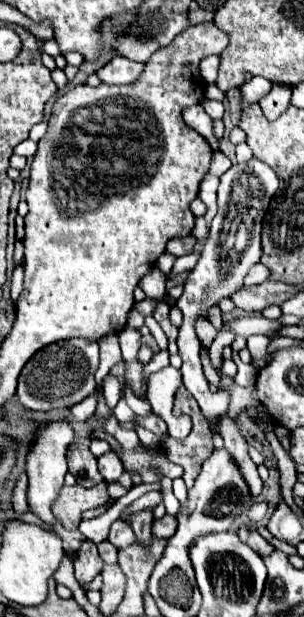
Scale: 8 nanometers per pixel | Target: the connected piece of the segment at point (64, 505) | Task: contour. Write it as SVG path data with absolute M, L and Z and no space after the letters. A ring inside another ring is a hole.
M101 482L93 488L83 488L79 484L75 486L63 486L59 498L55 500L53 514L67 530L75 530L81 522L81 514L89 508L97 508L107 504L107 484Z

